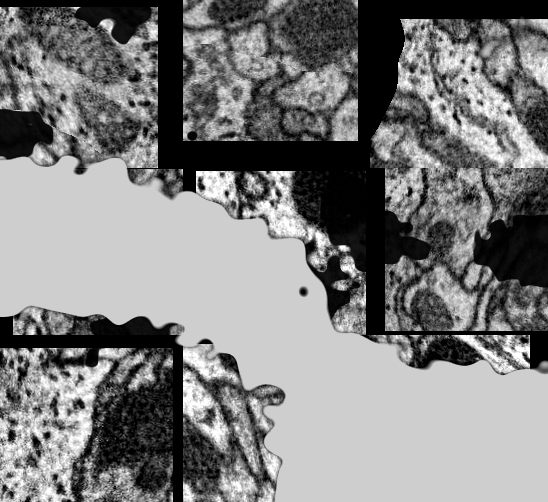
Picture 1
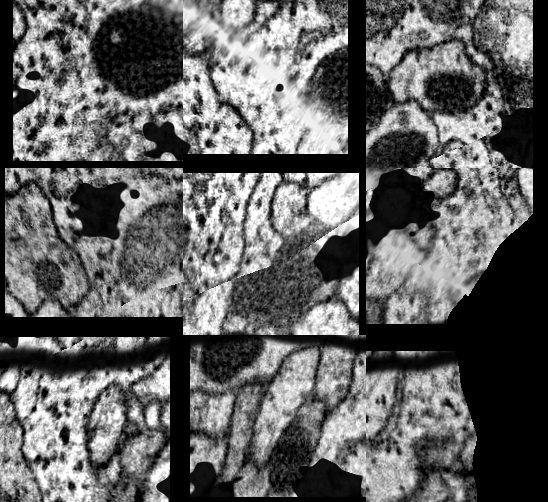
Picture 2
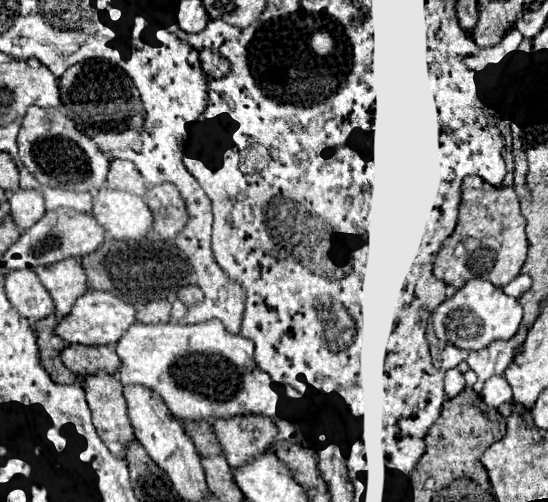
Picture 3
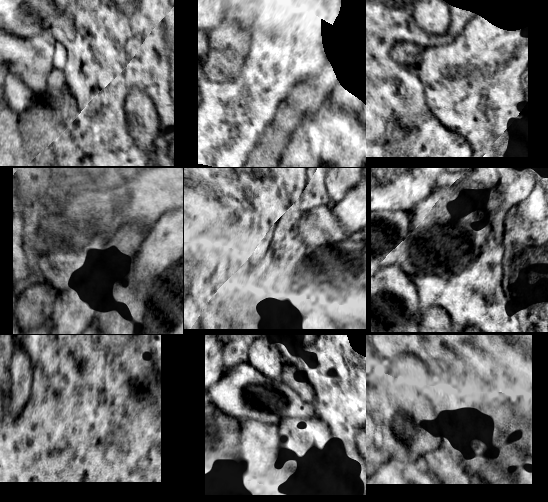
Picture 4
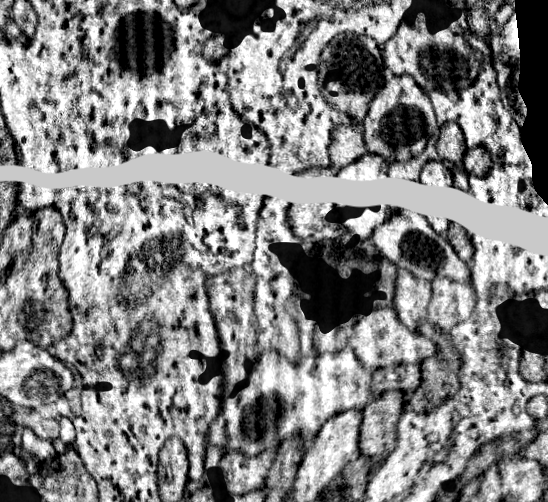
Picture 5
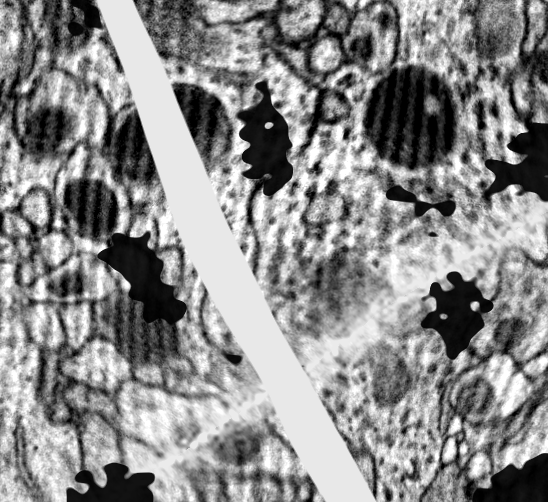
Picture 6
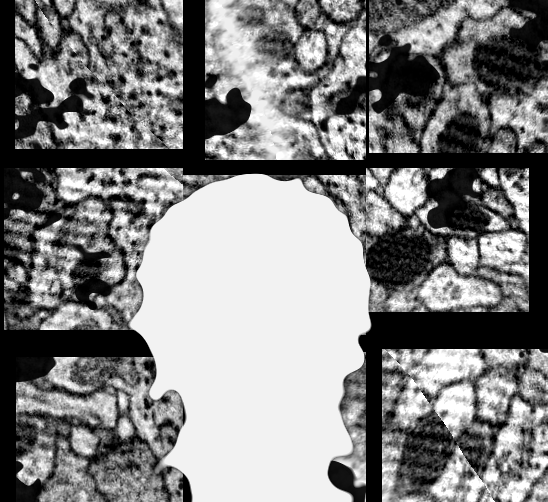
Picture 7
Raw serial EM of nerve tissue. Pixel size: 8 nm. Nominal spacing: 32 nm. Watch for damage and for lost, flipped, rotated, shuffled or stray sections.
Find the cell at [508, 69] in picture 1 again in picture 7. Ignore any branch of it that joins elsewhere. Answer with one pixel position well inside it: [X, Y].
[495, 388]

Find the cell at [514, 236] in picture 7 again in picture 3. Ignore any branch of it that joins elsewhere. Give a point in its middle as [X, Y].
[24, 291]

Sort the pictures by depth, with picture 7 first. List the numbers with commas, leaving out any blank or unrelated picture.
7, 4, 5, 1, 2, 6, 3

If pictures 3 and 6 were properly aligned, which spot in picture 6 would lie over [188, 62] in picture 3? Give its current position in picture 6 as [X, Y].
[303, 100]

